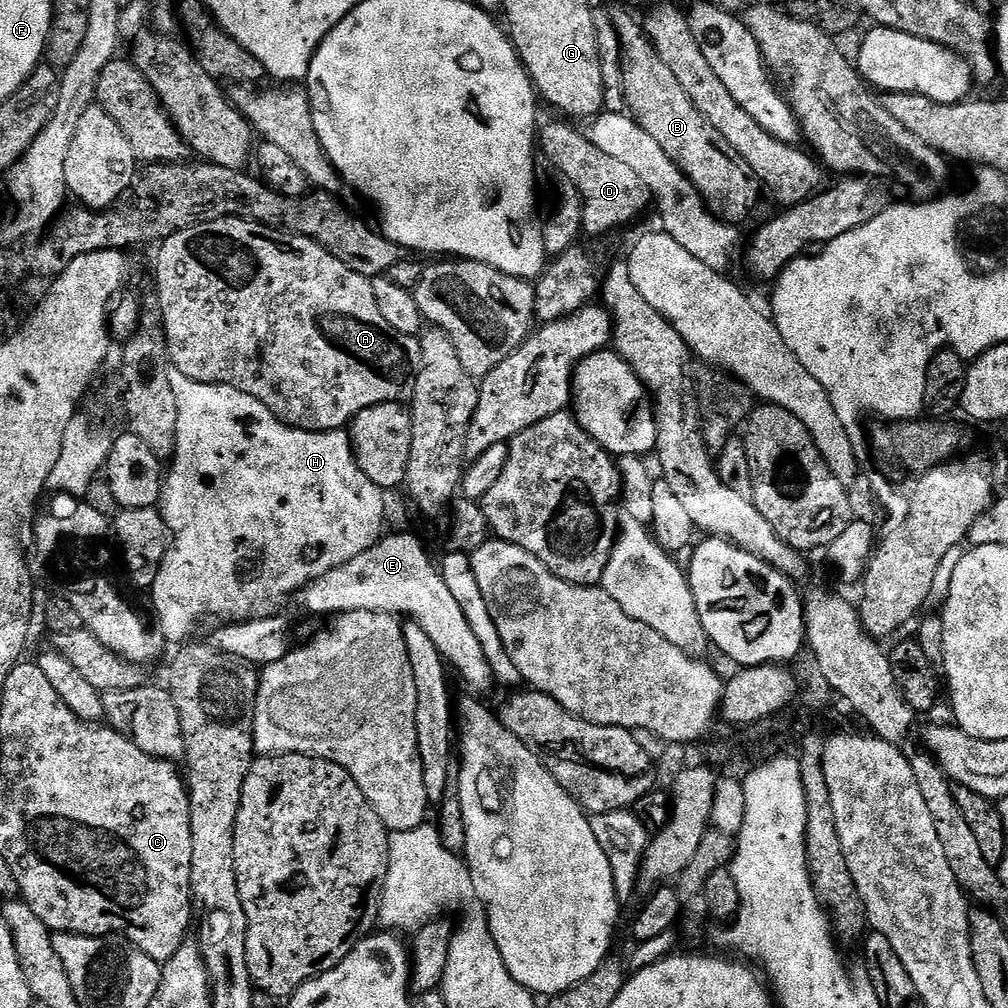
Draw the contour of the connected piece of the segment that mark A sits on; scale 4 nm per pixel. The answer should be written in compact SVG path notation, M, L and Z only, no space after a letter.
M223 216L221 220L208 220L204 224L195 224L186 230L182 230L178 234L174 234L170 238L166 238L159 247L155 249L155 252L156 293L154 293L154 296L160 306L160 318L164 321L164 336L168 340L168 359L171 367L175 369L179 375L185 376L186 378L194 378L194 382L234 386L234 390L242 390L242 394L250 394L250 398L258 398L258 402L262 402L262 406L266 406L266 410L270 410L270 414L274 414L274 418L278 418L281 422L287 424L289 428L301 428L307 432L334 432L344 430L351 425L352 419L354 419L359 412L366 410L370 406L399 404L401 402L411 401L412 391L416 385L418 366L420 365L419 339L414 336L407 336L406 334L398 334L398 330L394 330L394 326L390 326L387 324L386 318L382 318L382 313L378 311L378 305L374 298L374 286L369 277L363 276L362 274L354 274L354 270L350 270L350 266L345 266L343 262L338 262L338 258L334 258L334 254L322 250L322 246L318 246L310 238L306 238L305 236L292 236L288 232L276 232L272 228L267 228L266 226L245 220L238 216Z

